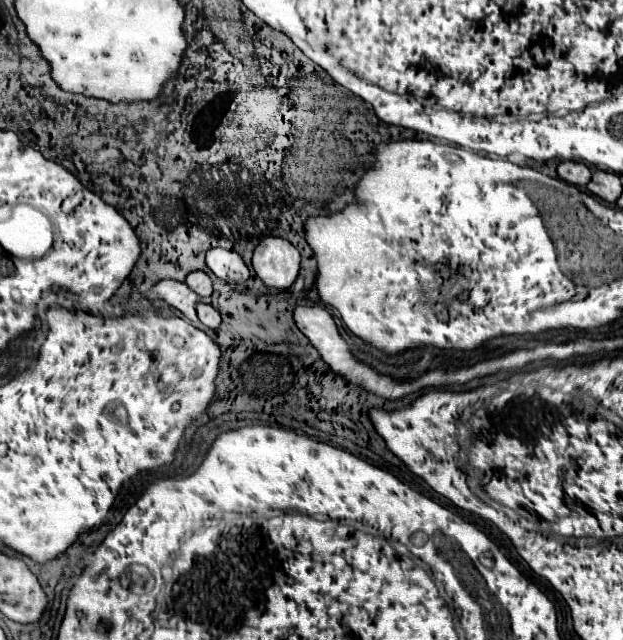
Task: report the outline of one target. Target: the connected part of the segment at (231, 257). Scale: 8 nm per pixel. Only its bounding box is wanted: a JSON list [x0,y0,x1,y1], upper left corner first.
[207,249,251,283]

